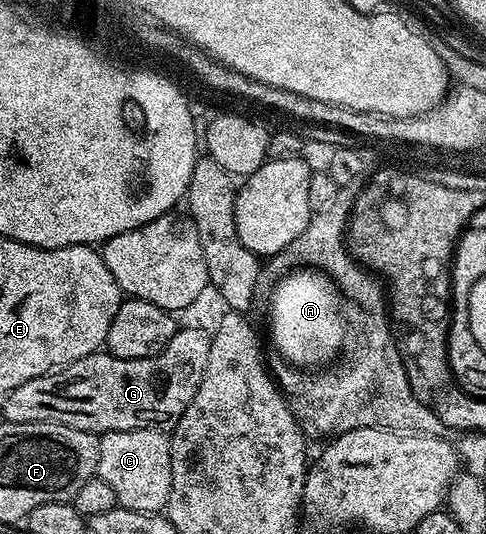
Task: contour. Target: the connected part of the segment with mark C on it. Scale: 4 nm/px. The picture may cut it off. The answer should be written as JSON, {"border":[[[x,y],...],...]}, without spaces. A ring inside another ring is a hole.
{"border":[[[162,428],[109,431],[99,437],[98,477],[113,487],[116,502],[124,509],[163,513],[173,483],[171,439]]]}

